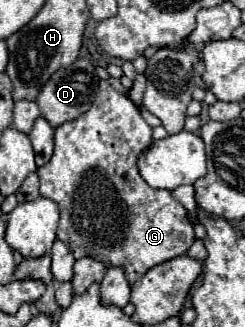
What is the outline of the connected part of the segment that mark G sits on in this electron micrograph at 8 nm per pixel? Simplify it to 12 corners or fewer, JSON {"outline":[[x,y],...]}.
{"outline":[[101,80],[37,168],[75,258],[131,284],[187,254],[187,210],[137,156],[153,128]]}

